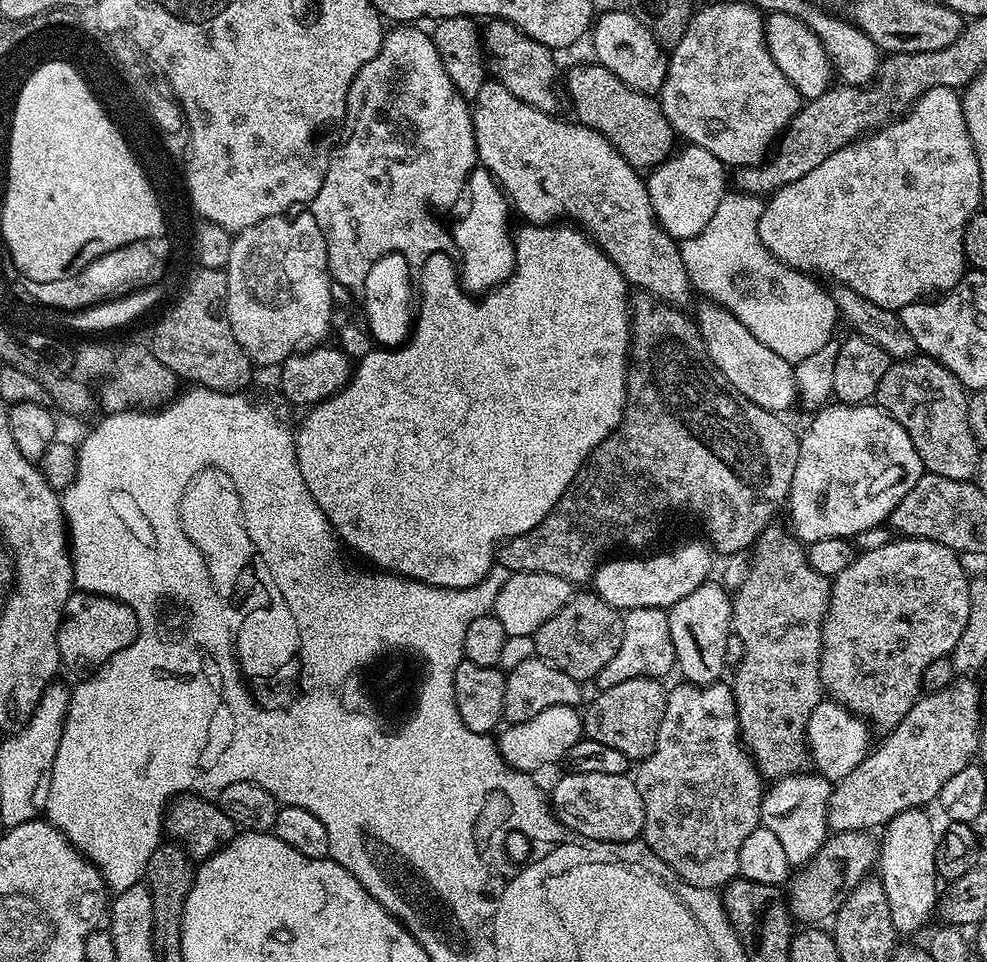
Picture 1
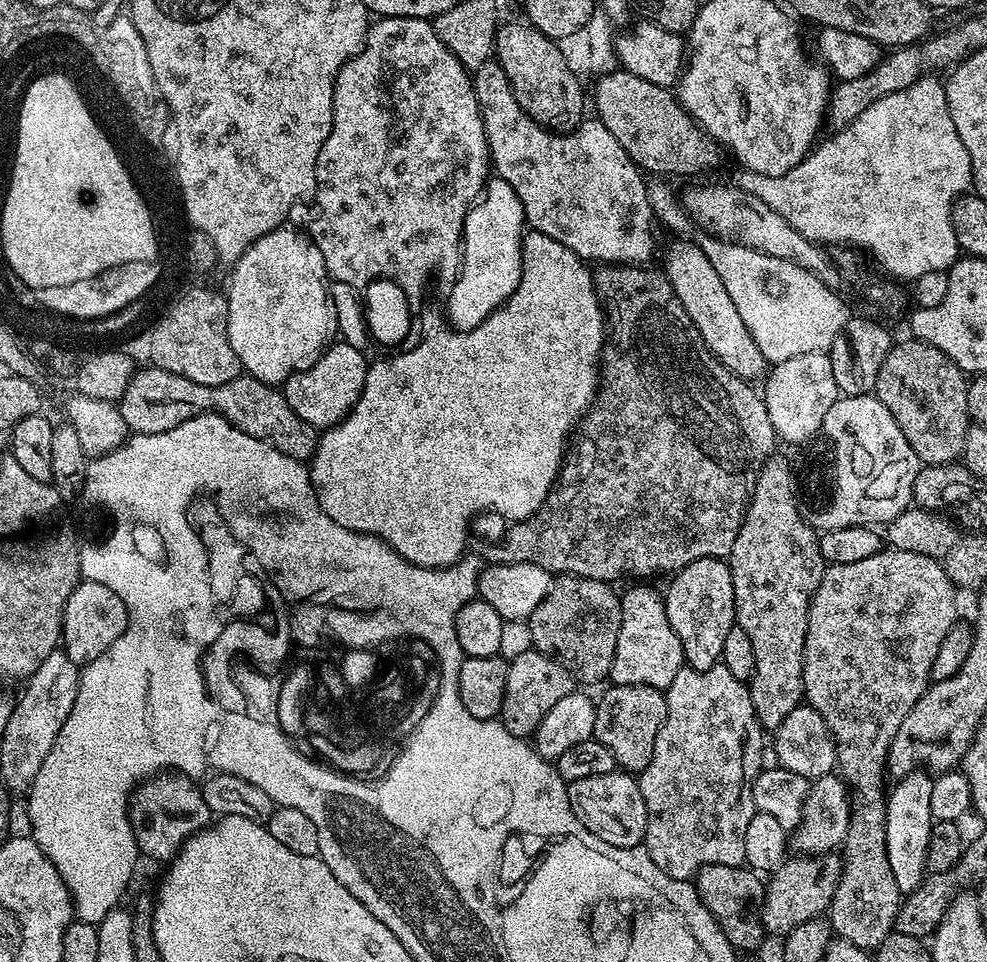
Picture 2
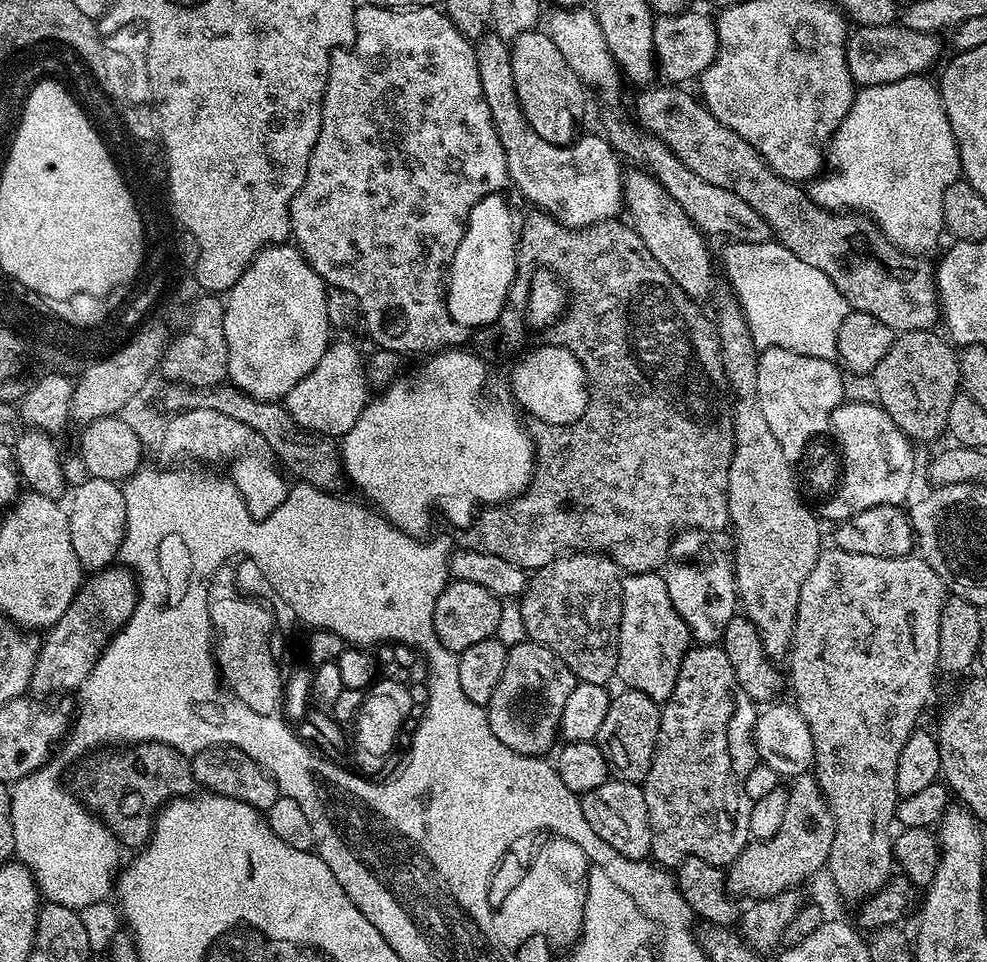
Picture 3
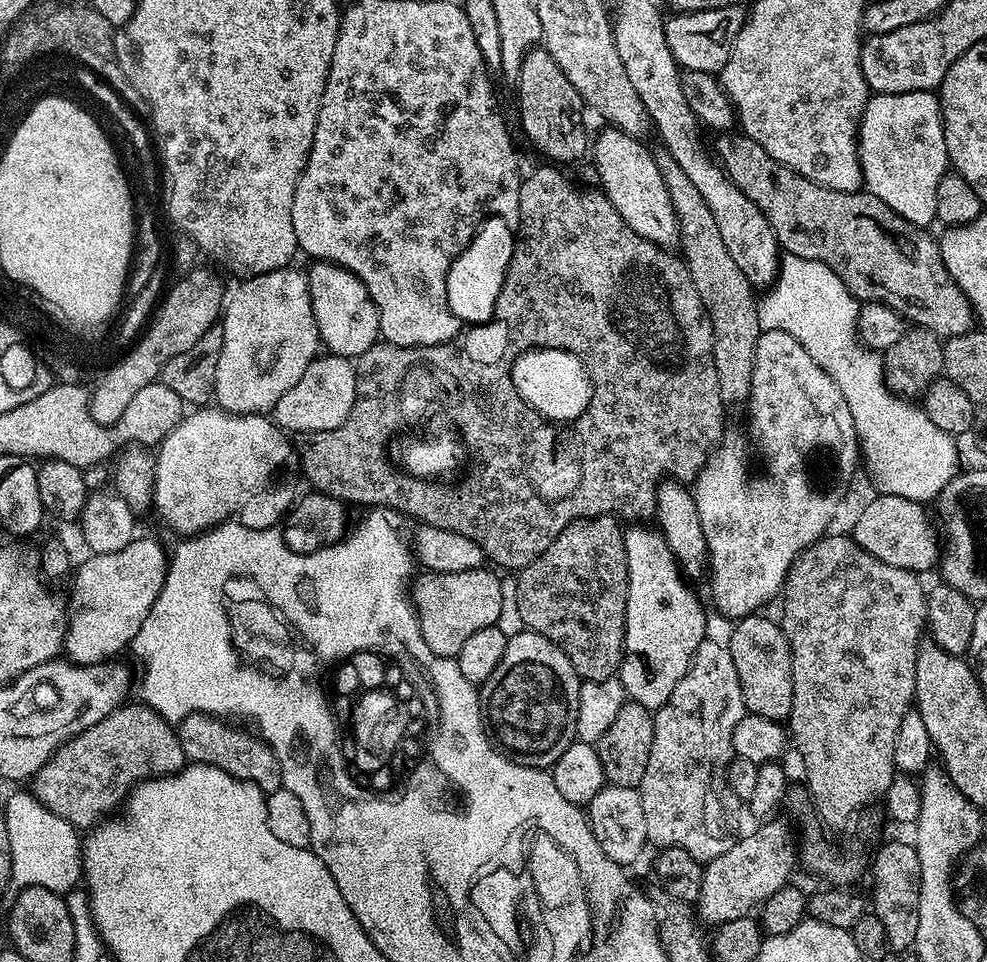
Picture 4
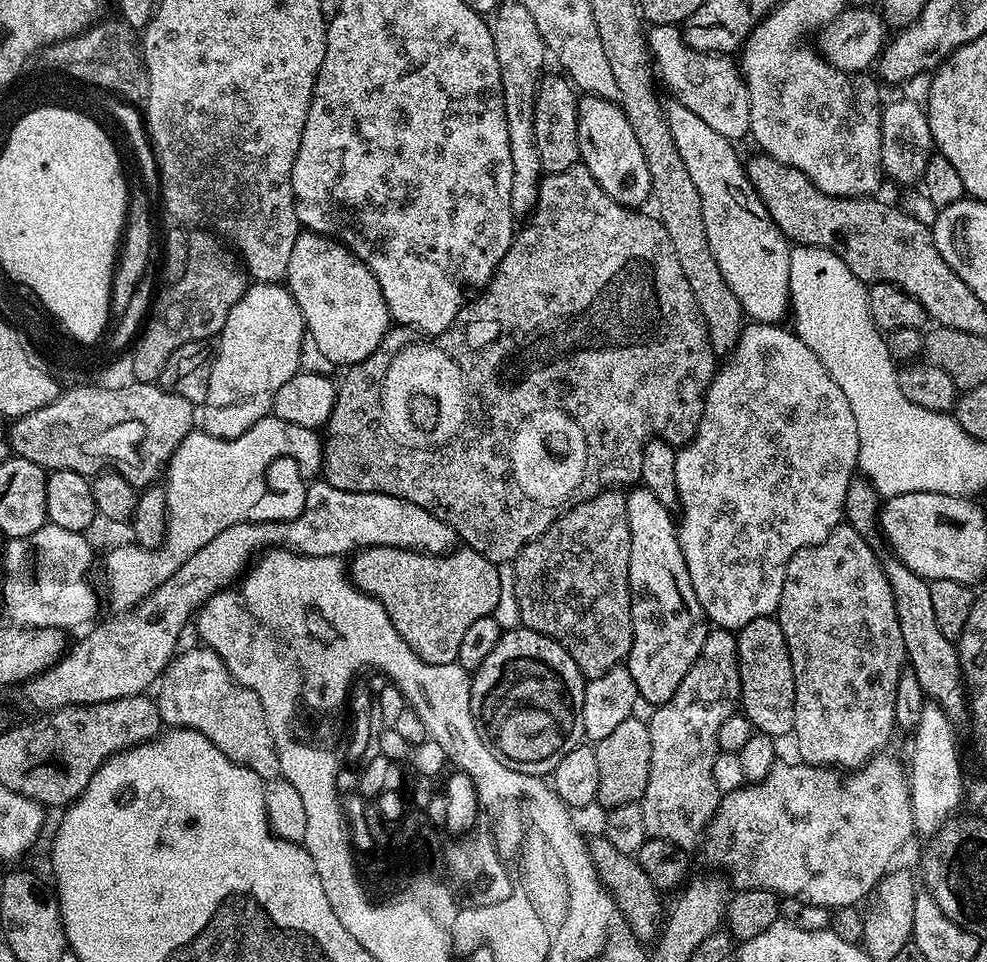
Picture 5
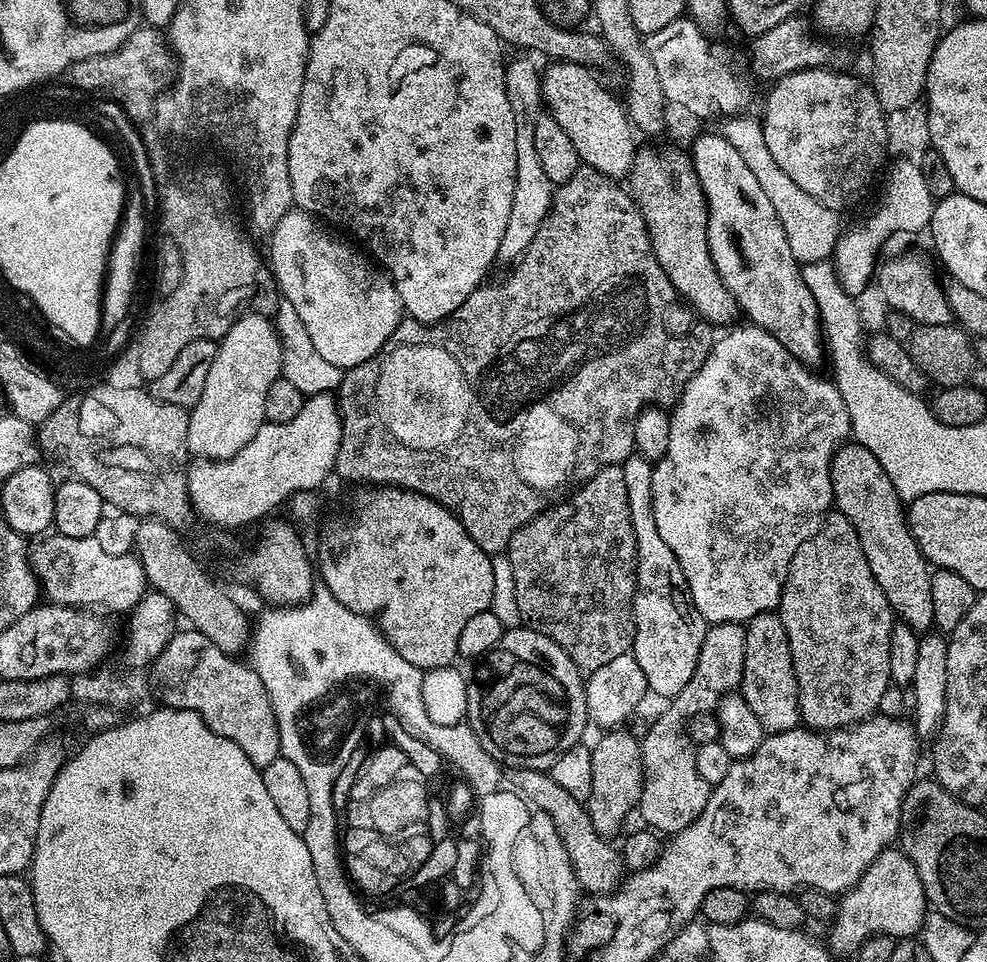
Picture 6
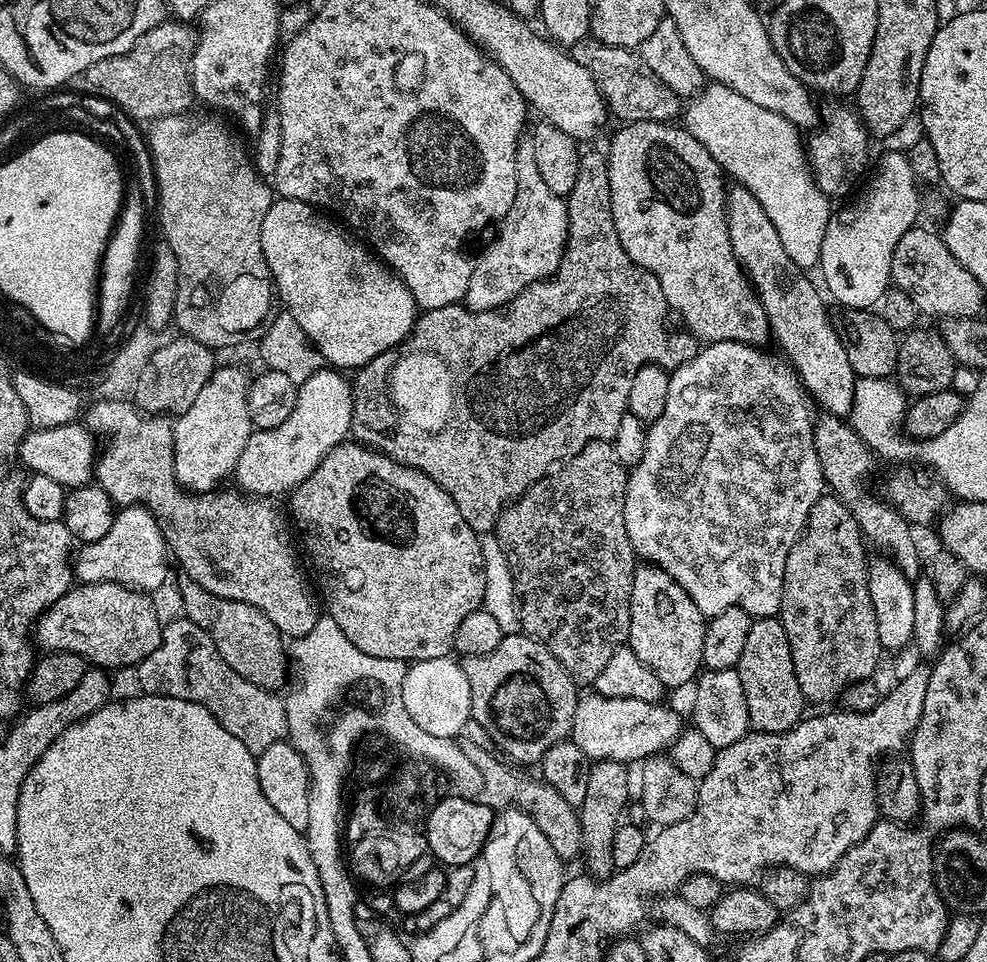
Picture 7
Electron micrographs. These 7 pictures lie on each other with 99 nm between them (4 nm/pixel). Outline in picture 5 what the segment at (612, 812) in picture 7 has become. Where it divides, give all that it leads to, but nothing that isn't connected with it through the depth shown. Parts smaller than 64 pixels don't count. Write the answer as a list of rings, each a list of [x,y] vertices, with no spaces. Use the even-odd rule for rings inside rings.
[[[629,718],[619,724],[606,738],[595,741],[598,758],[598,794],[596,804],[601,809],[617,808],[623,804],[643,801],[646,782],[650,782],[650,730],[648,720]]]

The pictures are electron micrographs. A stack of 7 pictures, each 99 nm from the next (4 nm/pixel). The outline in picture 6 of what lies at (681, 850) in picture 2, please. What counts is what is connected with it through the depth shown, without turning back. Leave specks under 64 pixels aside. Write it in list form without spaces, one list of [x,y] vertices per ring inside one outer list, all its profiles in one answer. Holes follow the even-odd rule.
[[[713,624],[706,630],[702,638],[702,650],[698,650],[698,666],[694,674],[690,674],[690,682],[686,682],[686,686],[682,686],[682,690],[678,690],[678,694],[667,701],[668,709],[653,722],[648,733],[642,736],[640,753],[644,767],[644,789],[638,815],[647,827],[657,834],[665,834],[664,832],[675,834],[686,830],[686,826],[690,826],[690,822],[694,822],[694,818],[698,818],[702,810],[706,810],[710,786],[706,778],[698,774],[694,741],[687,731],[682,729],[689,720],[693,720],[696,716],[711,713],[723,696],[735,693],[739,689],[746,662],[744,629],[744,624]]]

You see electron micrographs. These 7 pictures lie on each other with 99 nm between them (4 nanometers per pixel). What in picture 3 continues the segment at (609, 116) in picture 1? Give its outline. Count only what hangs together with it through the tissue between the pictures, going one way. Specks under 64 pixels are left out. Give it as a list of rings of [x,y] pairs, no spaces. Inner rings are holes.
[[[648,86],[636,96],[636,116],[645,124],[647,131],[658,138],[680,159],[686,170],[694,170],[698,178],[710,182],[710,186],[722,186],[722,190],[730,190],[746,202],[746,206],[754,206],[754,210],[770,226],[772,236],[790,250],[790,254],[798,254],[802,262],[814,266],[814,270],[822,270],[840,293],[846,298],[849,309],[854,312],[874,314],[878,322],[886,322],[890,330],[901,332],[923,332],[931,329],[938,320],[938,293],[936,290],[936,274],[933,261],[928,261],[920,254],[903,252],[894,247],[874,221],[863,214],[852,210],[829,210],[819,208],[812,197],[799,183],[787,180],[769,168],[768,163],[760,157],[760,152],[746,142],[730,126],[722,126],[718,118],[714,118],[695,95],[684,92],[680,86],[664,86],[656,88]]]

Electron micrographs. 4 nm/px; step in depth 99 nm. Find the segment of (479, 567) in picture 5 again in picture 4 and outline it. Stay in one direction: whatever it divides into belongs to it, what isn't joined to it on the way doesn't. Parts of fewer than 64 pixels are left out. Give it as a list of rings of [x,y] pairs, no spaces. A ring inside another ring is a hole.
[[[487,567],[462,570],[462,574],[425,571],[420,574],[424,576],[415,577],[410,588],[412,604],[420,620],[422,638],[426,638],[426,646],[430,646],[436,656],[455,658],[466,638],[471,638],[478,630],[499,625],[502,614],[501,577],[488,571]]]

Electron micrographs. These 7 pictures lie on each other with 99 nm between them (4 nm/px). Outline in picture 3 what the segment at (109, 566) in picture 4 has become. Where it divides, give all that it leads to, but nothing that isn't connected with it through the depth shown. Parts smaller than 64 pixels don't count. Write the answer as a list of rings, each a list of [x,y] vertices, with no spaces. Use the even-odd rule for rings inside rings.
[[[111,566],[93,571],[83,581],[66,614],[62,614],[62,618],[58,618],[58,622],[47,629],[45,636],[48,637],[44,644],[42,640],[36,653],[31,691],[40,698],[48,698],[44,696],[51,692],[75,693],[86,682],[90,670],[94,670],[96,659],[100,657],[106,643],[103,630],[96,628],[96,616],[102,627],[119,630],[134,614],[137,599],[138,580],[129,569]]]

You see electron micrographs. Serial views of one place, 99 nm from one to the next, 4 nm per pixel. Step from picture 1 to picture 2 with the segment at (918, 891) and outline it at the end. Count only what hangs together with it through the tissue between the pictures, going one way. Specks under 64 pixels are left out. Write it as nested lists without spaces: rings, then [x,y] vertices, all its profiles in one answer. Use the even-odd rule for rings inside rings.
[[[914,770],[895,781],[896,786],[886,796],[886,854],[890,860],[890,870],[894,872],[894,882],[901,894],[914,892],[921,884],[926,875],[928,867],[928,843],[934,823],[930,810],[930,794],[934,784],[933,777],[922,770]]]

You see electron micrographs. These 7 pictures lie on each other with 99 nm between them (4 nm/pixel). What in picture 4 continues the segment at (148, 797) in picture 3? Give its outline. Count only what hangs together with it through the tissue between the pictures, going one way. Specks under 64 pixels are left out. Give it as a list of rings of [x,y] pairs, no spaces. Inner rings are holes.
[[[128,702],[116,708],[109,716],[102,718],[102,722],[65,742],[30,781],[30,791],[38,798],[38,802],[42,802],[46,810],[58,814],[58,818],[66,818],[66,822],[70,822],[77,830],[91,830],[107,821],[115,813],[112,811],[115,808],[117,811],[127,800],[129,792],[142,781],[167,776],[185,767],[184,747],[177,729],[143,703],[135,703]]]

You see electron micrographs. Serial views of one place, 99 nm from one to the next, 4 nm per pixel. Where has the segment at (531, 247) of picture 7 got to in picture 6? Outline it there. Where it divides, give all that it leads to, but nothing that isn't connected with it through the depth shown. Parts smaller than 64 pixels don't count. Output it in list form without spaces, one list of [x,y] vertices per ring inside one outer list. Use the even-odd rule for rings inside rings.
[[[520,54],[517,60],[509,59],[504,69],[504,81],[506,82],[506,98],[510,98],[510,106],[514,110],[514,158],[516,159],[516,177],[514,178],[514,202],[510,210],[510,222],[506,222],[506,234],[502,234],[502,246],[500,247],[499,259],[501,261],[515,262],[520,259],[520,255],[534,242],[534,234],[538,234],[538,226],[548,216],[548,211],[552,208],[552,198],[554,195],[554,185],[550,178],[546,178],[546,173],[542,170],[542,162],[538,158],[538,153],[534,150],[534,122],[542,114],[542,97],[540,95],[540,82],[542,79],[541,69],[536,69],[536,64],[532,60],[527,60],[527,55]]]

